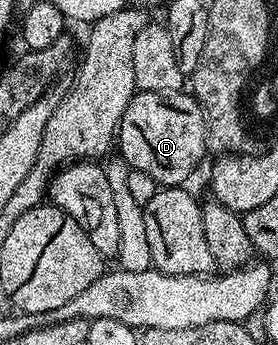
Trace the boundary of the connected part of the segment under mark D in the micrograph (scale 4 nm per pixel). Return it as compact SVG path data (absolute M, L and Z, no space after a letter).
M136 91L119 123L117 133L118 155L127 163L128 169L149 174L159 186L183 186L195 172L195 167L203 160L203 151L208 151L207 120L203 117L203 107L194 96L186 91L140 92Z

